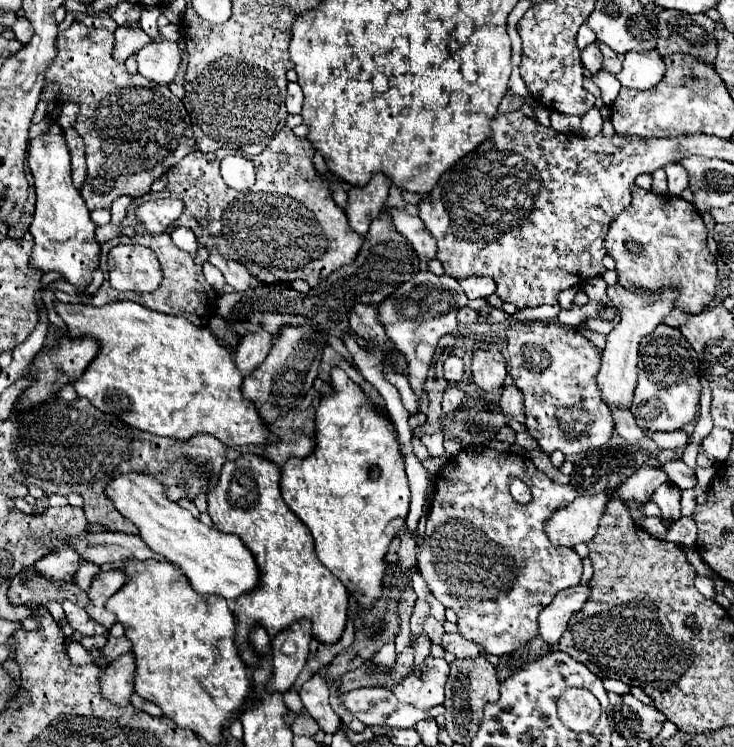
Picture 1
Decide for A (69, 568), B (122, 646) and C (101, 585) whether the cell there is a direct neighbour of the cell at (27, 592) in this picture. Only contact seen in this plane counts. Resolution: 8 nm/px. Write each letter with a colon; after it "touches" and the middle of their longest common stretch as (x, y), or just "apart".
A: touches (49, 578)
B: apart
C: touches (89, 599)

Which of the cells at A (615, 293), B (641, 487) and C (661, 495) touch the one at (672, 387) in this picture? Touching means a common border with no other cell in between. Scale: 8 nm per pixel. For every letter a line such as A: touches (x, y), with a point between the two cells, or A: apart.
A: touches (637, 362)
B: apart
C: apart

